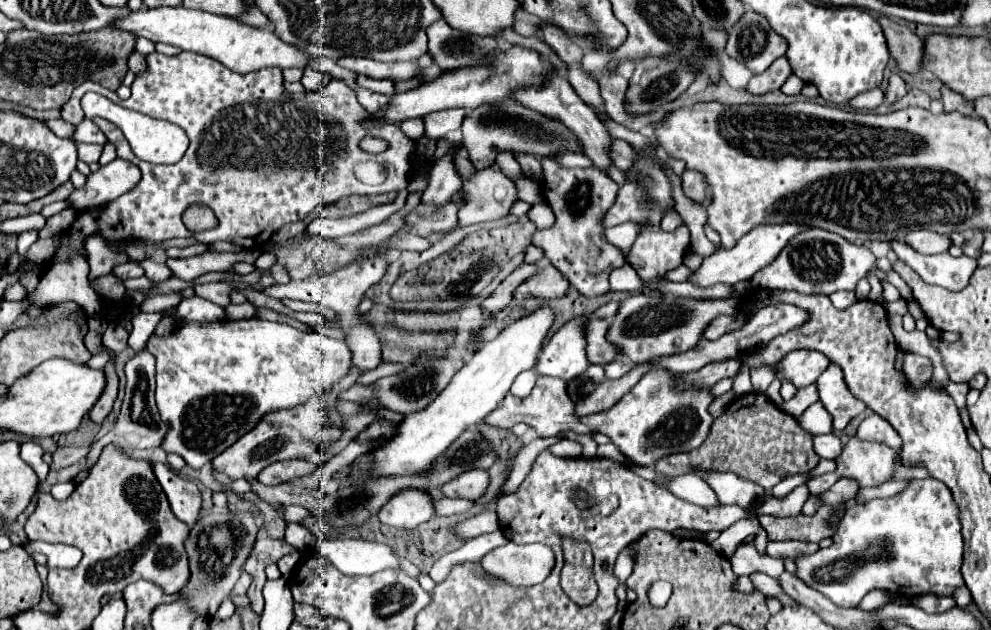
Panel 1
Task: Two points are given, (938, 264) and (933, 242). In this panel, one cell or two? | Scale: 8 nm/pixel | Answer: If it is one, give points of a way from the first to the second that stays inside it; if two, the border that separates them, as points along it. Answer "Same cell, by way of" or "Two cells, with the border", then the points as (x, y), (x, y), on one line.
Two cells, with the border (905, 240), (905, 242), (908, 243), (910, 247), (913, 247), (918, 253), (923, 253), (924, 255), (937, 255), (948, 252)

